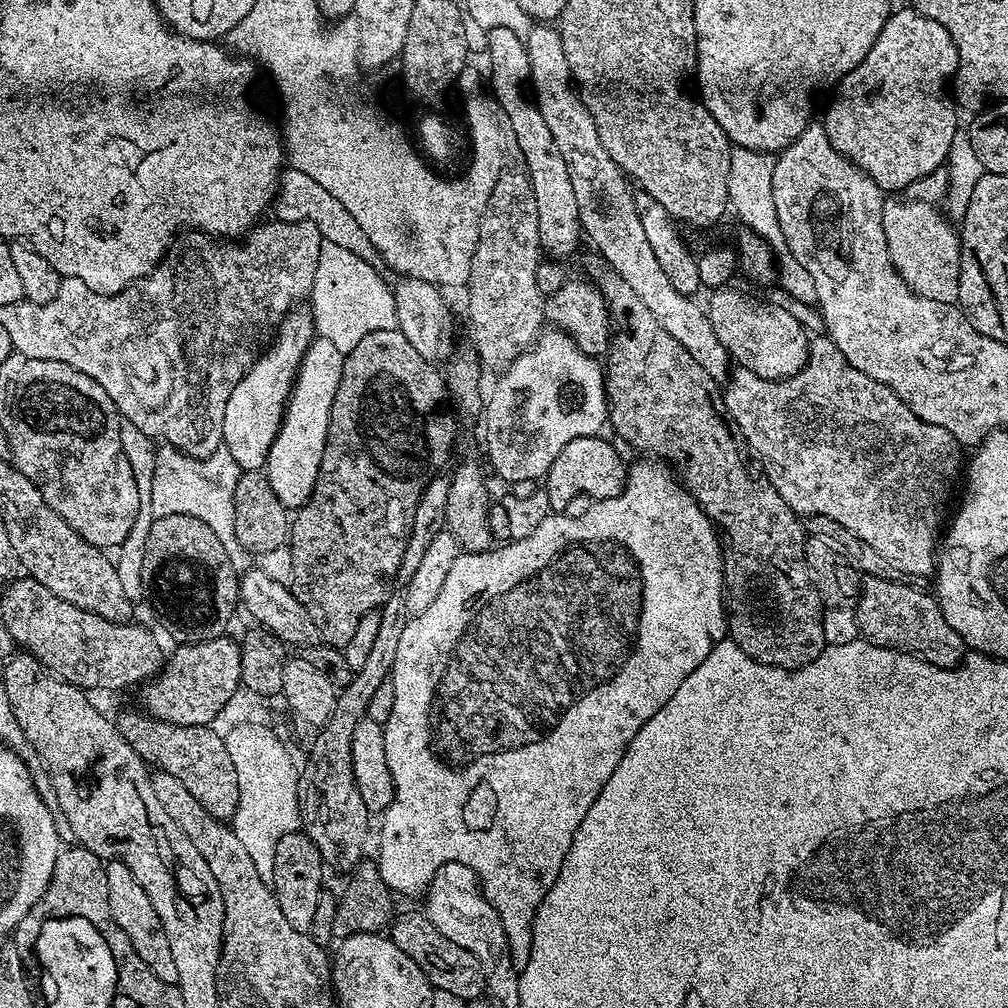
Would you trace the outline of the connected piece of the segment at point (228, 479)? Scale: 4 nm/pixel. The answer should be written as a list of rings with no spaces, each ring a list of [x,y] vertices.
[[[171,446],[161,447],[158,453],[159,460],[154,467],[153,480],[154,516],[190,514],[206,522],[214,534],[218,534],[218,542],[226,546],[228,553],[233,553],[236,543],[240,541],[234,528],[234,494],[242,475],[238,462],[223,446],[205,460],[188,456],[179,448]]]

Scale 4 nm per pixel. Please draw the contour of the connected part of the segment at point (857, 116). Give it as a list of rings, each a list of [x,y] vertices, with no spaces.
[[[911,6],[897,7],[892,15],[888,17],[886,26],[882,26],[874,46],[870,46],[870,54],[866,54],[866,58],[862,58],[862,62],[858,62],[858,66],[854,66],[854,70],[850,70],[850,74],[843,76],[840,83],[836,85],[831,93],[831,96],[833,96],[832,101],[828,104],[828,113],[822,117],[826,138],[830,138],[830,146],[834,146],[834,150],[838,150],[838,154],[842,154],[850,162],[854,162],[854,166],[858,166],[863,170],[880,187],[881,192],[885,194],[903,193],[900,192],[903,188],[908,188],[911,184],[916,184],[919,180],[926,179],[931,172],[936,172],[939,168],[941,171],[945,167],[948,151],[954,142],[954,134],[958,131],[955,112],[957,109],[954,107],[949,93],[948,96],[944,93],[944,83],[947,80],[949,83],[955,77],[956,67],[959,65],[958,46],[954,46],[954,38],[950,38],[950,30],[946,30],[946,26],[941,26],[940,23],[934,22],[934,18],[926,18]]]

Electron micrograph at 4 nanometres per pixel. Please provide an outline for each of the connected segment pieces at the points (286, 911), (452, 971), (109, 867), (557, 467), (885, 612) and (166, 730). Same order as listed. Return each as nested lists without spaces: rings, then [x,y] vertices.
[[[302,830],[288,833],[278,842],[270,887],[278,902],[278,910],[282,910],[286,922],[290,922],[294,930],[310,933],[320,893],[326,888],[324,868],[326,869],[326,861],[320,855],[318,846],[314,846],[312,839]]]
[[[423,911],[408,912],[405,916],[397,915],[390,925],[390,939],[406,958],[410,958],[426,974],[433,989],[450,990],[454,998],[462,1001],[478,1000],[485,995],[486,981],[484,967],[470,954],[470,950],[462,950],[458,942],[450,942],[446,934],[441,934],[436,927],[428,921]]]
[[[109,860],[106,864],[106,886],[110,890],[110,914],[118,926],[122,926],[122,934],[130,938],[130,946],[146,962],[154,975],[162,978],[162,982],[175,984],[178,978],[178,969],[174,967],[174,957],[170,954],[170,942],[166,938],[166,930],[162,930],[162,922],[150,906],[150,898],[146,898],[146,890],[138,886],[134,874],[122,863],[121,860]]]
[[[597,434],[574,438],[574,442],[566,442],[558,458],[554,458],[547,476],[542,480],[542,492],[553,513],[563,513],[567,509],[564,507],[579,496],[592,496],[588,498],[598,501],[614,498],[619,492],[623,492],[628,482],[628,468],[620,457],[619,450],[602,437],[603,435]]]
[[[867,577],[860,590],[860,600],[855,606],[860,635],[871,644],[917,656],[919,660],[939,668],[957,667],[966,656],[964,639],[958,630],[954,630],[954,626],[950,626],[950,622],[946,622],[935,595],[928,593],[927,596],[921,588]]]
[[[143,710],[135,711],[122,713],[120,717],[115,717],[114,723],[122,738],[126,738],[126,742],[143,758],[145,765],[174,774],[174,778],[178,778],[182,786],[186,786],[186,790],[190,790],[190,794],[206,806],[210,815],[225,822],[231,821],[239,800],[239,790],[225,737],[220,732],[216,733],[212,726],[178,726],[156,720]]]

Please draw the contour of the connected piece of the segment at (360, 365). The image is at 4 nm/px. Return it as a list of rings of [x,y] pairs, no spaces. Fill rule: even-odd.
[[[399,327],[374,330],[374,334],[366,334],[366,338],[362,338],[362,342],[358,342],[358,346],[354,346],[354,350],[345,355],[342,382],[338,382],[338,394],[334,394],[334,406],[330,406],[330,426],[326,434],[320,473],[310,498],[301,508],[295,509],[290,520],[290,549],[292,548],[290,587],[296,597],[304,603],[309,614],[316,619],[316,629],[319,630],[323,643],[333,648],[343,649],[344,645],[350,642],[350,638],[354,638],[354,630],[358,630],[358,622],[363,616],[367,612],[383,608],[385,602],[392,597],[402,554],[406,550],[408,536],[412,533],[412,523],[414,514],[418,510],[418,502],[429,482],[437,474],[445,471],[444,463],[452,452],[452,443],[456,440],[458,416],[454,411],[453,398],[449,393],[445,373],[436,368],[439,367],[433,361],[422,358],[422,354],[414,350],[414,346],[407,340],[406,334],[400,332]]]

